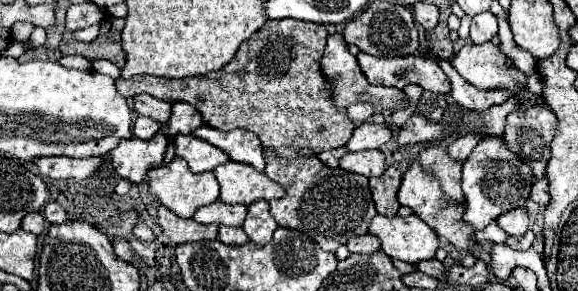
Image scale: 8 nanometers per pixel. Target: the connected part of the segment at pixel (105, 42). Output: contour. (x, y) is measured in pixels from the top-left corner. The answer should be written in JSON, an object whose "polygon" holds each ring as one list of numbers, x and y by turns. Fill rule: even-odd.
{"polygon":[[105,17,101,21,101,31,99,37,91,43,61,43,61,53,63,55,83,55,89,61,95,59,107,59,115,63,117,67,125,65,125,53,121,49,121,31,123,31,125,19,117,17]]}

